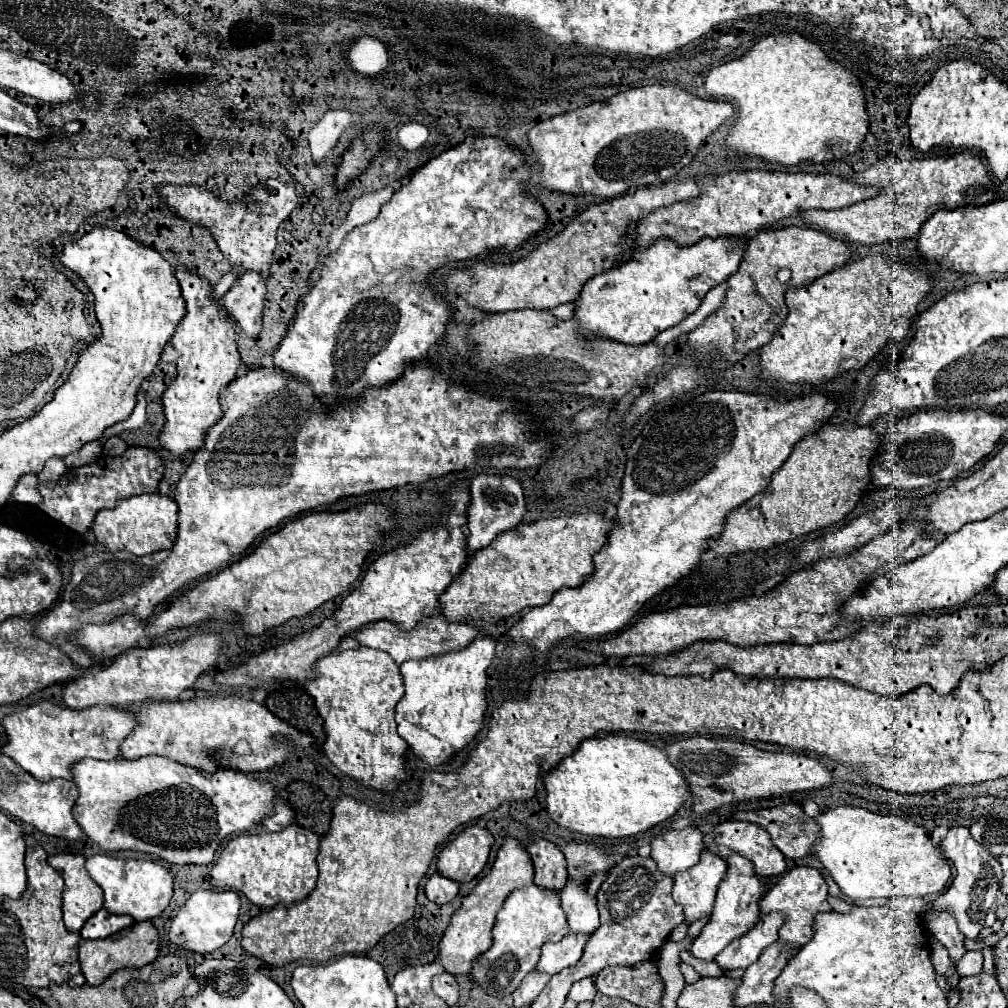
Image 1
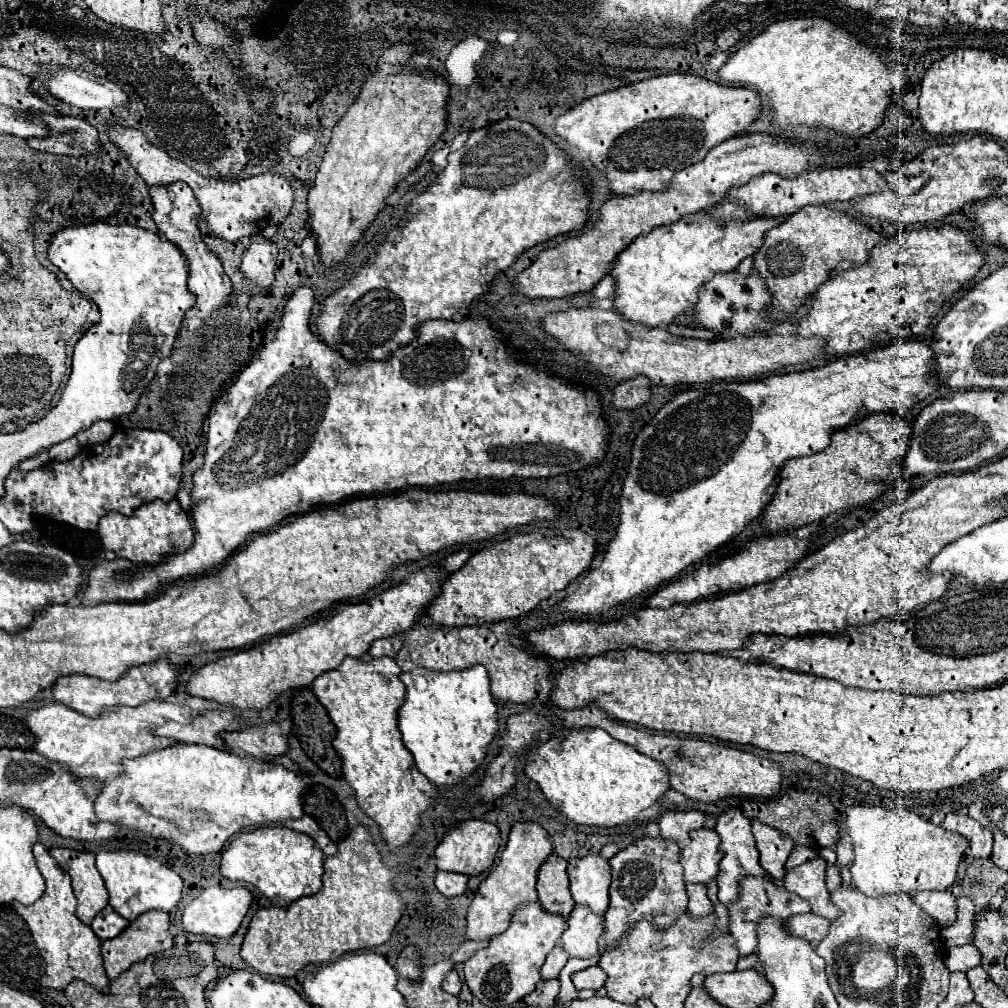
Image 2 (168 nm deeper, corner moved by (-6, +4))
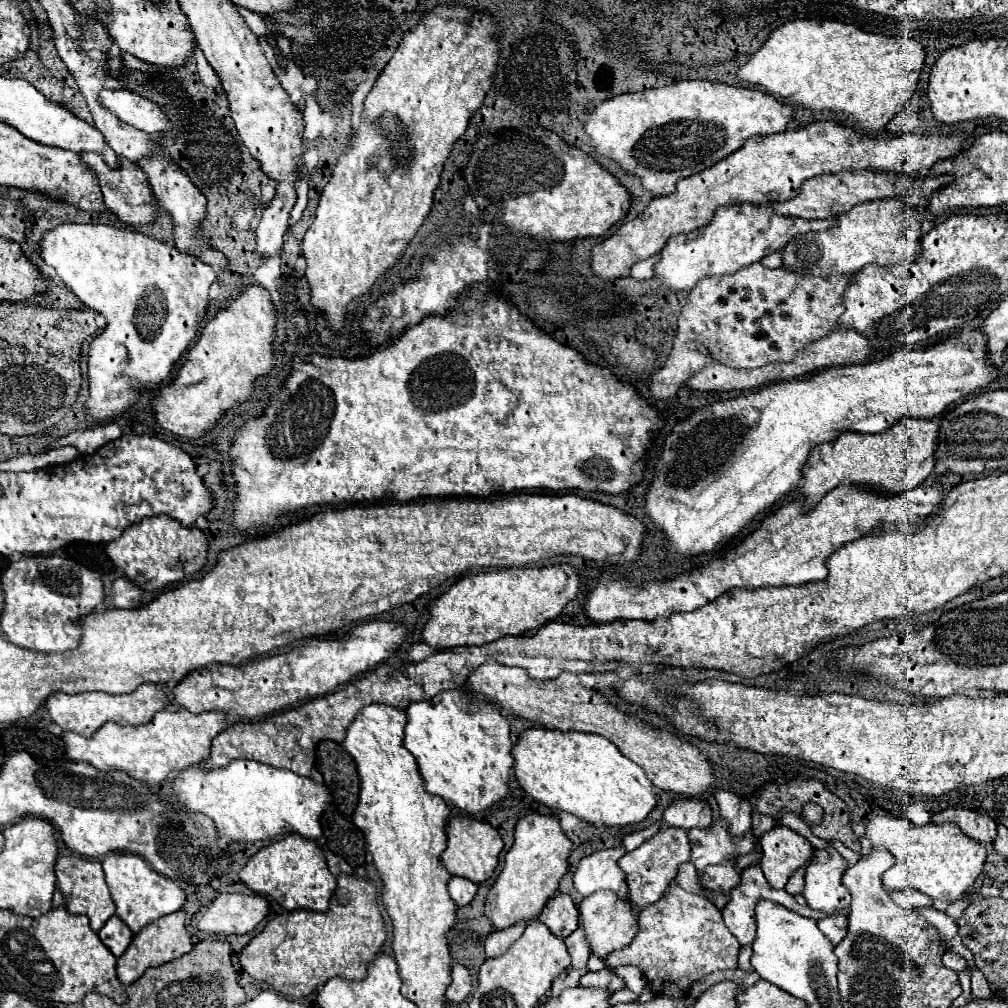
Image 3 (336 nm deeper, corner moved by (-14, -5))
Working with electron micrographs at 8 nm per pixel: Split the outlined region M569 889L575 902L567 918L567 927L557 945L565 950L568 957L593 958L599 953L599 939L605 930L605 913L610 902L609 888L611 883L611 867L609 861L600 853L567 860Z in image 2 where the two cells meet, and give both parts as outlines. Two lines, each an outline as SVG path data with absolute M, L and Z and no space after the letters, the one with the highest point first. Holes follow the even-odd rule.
M600 853L567 860L569 889L575 904L583 904L594 912L605 914L610 902L609 888L611 883L611 867L609 861L602 858Z
M575 904L557 945L565 950L568 957L597 957L600 954L599 939L604 930L605 914L596 913L583 904Z

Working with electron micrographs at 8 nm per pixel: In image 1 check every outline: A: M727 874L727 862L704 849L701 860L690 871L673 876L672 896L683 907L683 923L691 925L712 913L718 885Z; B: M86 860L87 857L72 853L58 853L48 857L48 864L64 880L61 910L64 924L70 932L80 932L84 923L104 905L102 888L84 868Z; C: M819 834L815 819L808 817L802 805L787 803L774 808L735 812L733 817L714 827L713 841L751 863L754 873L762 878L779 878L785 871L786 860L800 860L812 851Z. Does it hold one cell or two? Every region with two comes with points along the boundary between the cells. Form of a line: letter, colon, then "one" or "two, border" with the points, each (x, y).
A: one
B: one
C: two, border (731, 818), (757, 823), (769, 835), (773, 845), (786, 859)

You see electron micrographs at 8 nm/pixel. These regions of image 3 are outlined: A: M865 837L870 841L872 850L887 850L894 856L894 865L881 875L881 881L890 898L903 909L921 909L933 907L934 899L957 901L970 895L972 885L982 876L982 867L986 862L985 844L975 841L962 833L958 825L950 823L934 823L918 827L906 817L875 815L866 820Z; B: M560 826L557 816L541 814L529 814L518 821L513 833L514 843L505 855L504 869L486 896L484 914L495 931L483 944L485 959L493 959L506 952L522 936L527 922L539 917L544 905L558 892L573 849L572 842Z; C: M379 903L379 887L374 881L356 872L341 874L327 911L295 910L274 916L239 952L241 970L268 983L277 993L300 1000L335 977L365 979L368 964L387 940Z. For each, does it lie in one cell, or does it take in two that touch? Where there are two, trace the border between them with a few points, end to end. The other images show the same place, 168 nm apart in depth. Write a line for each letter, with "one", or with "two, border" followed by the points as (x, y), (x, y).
A: two, border (889, 892), (903, 888), (915, 888), (927, 894), (933, 900)
B: two, border (526, 922), (521, 921), (506, 928), (495, 930)
C: one

